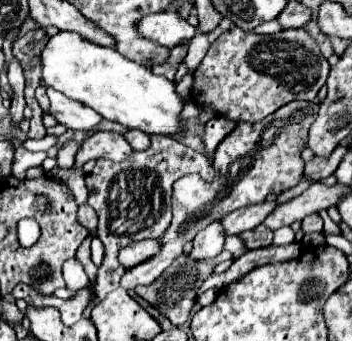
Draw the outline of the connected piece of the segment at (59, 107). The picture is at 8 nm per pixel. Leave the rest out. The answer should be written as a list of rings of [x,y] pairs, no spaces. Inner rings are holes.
[[[48,88],[48,98],[50,98],[50,114],[64,124],[66,128],[72,130],[94,130],[98,126],[98,122],[102,120],[100,114],[96,114],[96,110],[66,98],[62,92]]]

